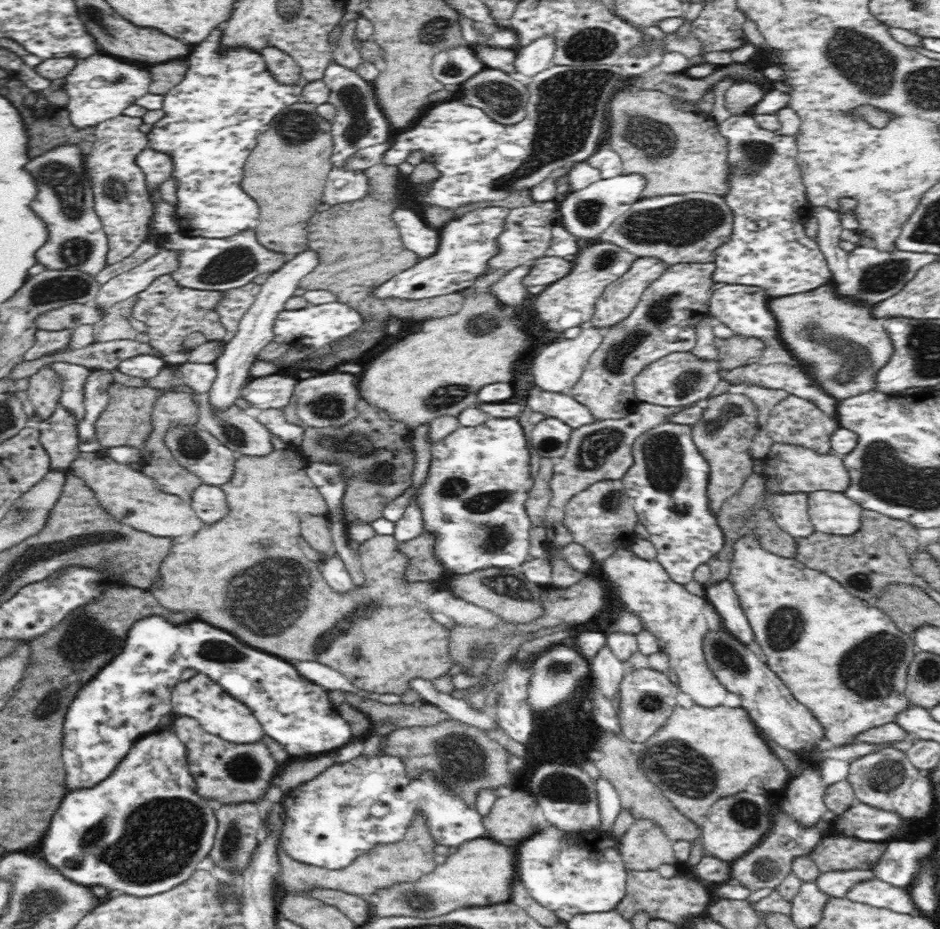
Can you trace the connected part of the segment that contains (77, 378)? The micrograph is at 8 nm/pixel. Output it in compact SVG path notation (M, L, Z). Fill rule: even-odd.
M68 363L52 364L54 371L60 375L62 394L60 406L67 408L78 421L84 418L84 384L90 376L91 369L70 367Z

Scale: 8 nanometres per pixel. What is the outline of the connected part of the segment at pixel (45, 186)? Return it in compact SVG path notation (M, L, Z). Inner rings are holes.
M60 144L48 152L30 160L26 164L26 170L34 176L36 184L40 180L40 190L37 190L38 196L30 204L32 210L44 220L48 236L46 244L36 252L37 262L46 266L50 270L76 269L84 272L86 276L94 277L100 270L108 266L107 254L109 251L108 237L104 232L103 224L98 218L93 206L94 195L91 187L91 180L86 176L84 158L81 148L76 144Z

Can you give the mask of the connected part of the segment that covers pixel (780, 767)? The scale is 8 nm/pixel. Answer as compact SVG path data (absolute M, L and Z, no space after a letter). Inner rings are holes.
M677 706L659 730L654 732L656 736L644 740L644 744L636 744L632 752L645 775L693 822L700 823L698 818L707 814L716 800L745 791L750 784L771 791L786 788L790 782L788 770L766 746L744 708Z

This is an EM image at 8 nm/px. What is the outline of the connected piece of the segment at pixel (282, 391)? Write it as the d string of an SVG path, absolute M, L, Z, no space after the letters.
M262 376L253 378L240 390L240 396L250 402L252 412L264 408L284 408L294 399L299 379L290 376Z

